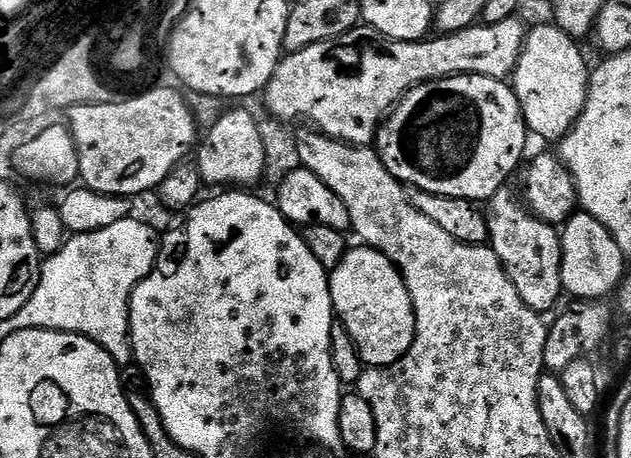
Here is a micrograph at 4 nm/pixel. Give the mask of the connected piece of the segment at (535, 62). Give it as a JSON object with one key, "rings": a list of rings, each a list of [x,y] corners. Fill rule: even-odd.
{"rings":[[[532,25],[509,82],[513,87],[528,131],[552,144],[571,133],[587,99],[589,65],[579,51],[580,43],[557,25]]]}

